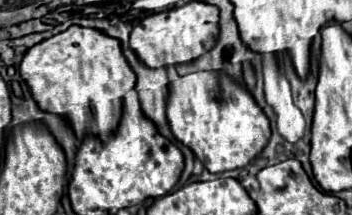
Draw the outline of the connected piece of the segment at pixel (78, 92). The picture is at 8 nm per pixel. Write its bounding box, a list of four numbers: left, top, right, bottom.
[19,25,135,139]

